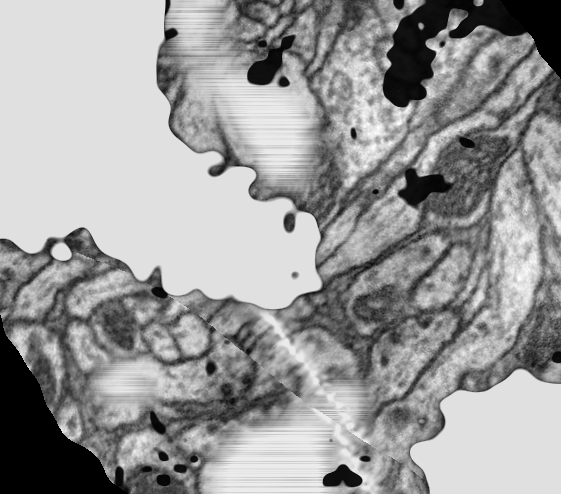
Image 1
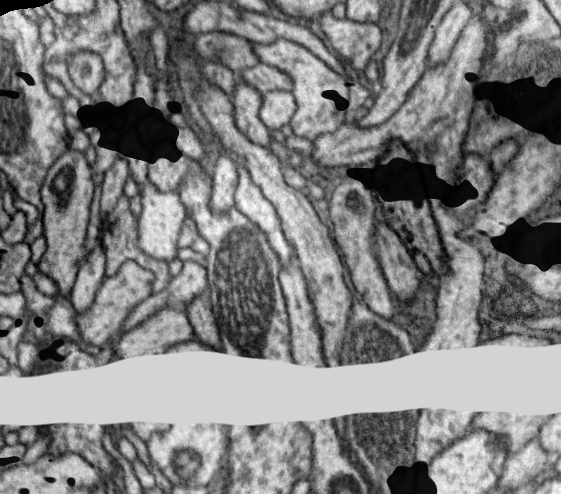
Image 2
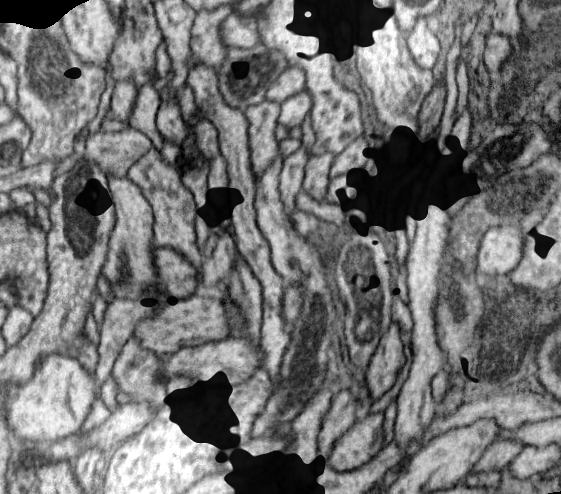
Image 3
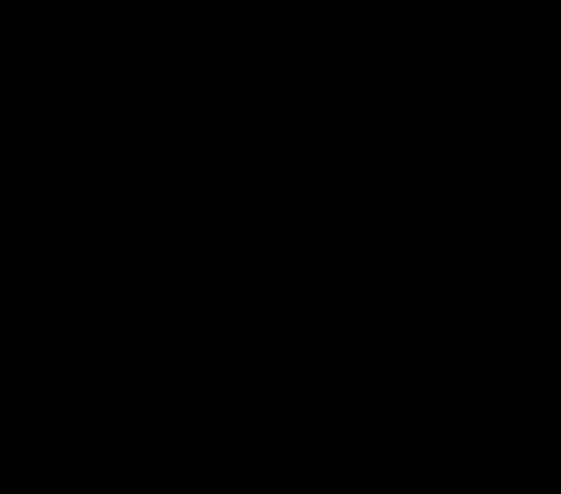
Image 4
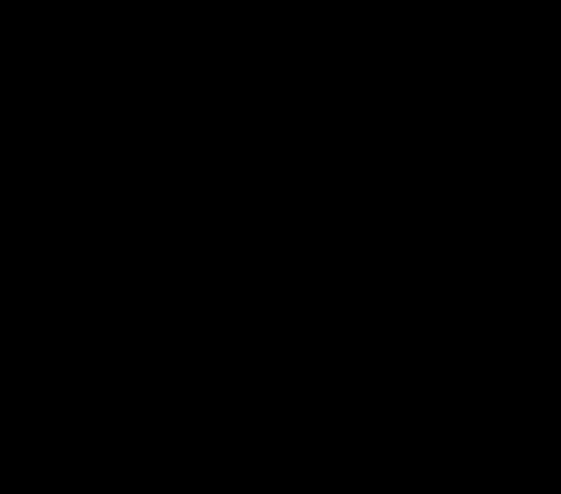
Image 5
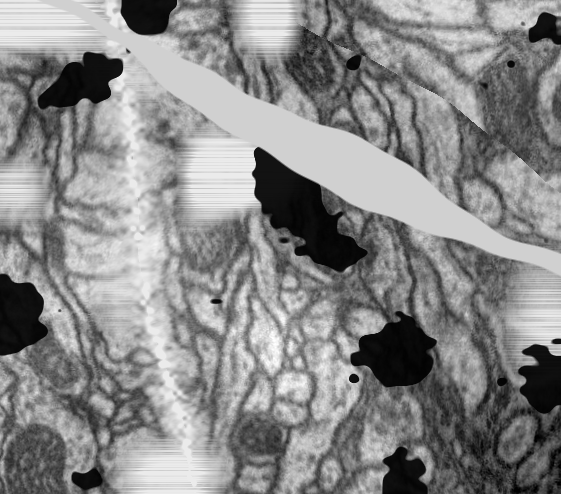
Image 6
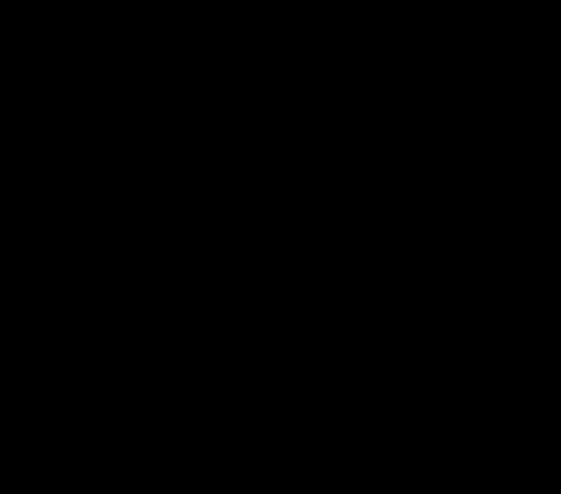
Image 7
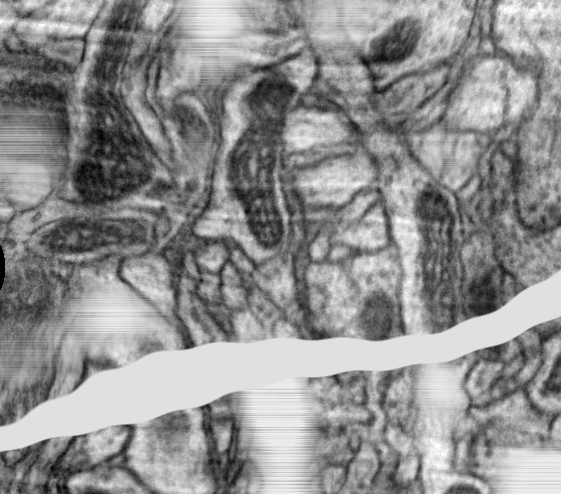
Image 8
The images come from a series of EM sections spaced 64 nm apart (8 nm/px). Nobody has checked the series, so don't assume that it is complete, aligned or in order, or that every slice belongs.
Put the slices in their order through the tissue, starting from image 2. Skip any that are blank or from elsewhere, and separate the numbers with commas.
2, 1, 6, 3, 8

